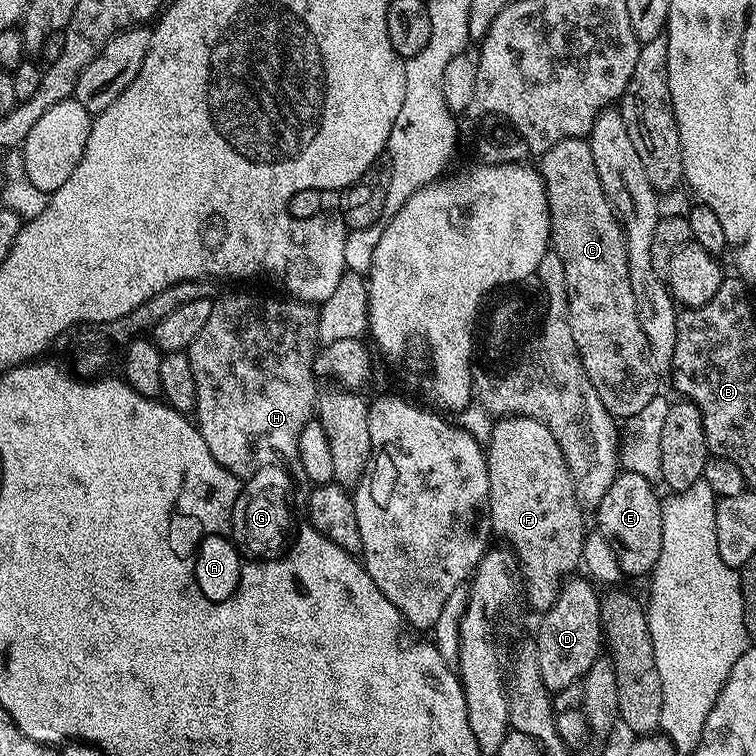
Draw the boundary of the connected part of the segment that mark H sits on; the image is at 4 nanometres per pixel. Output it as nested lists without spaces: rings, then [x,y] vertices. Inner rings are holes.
[[[224,292],[216,296],[206,326],[198,330],[198,338],[194,338],[186,350],[196,387],[194,424],[206,446],[210,446],[210,454],[234,475],[241,478],[249,475],[248,452],[256,455],[257,465],[266,465],[275,461],[275,456],[281,456],[293,485],[304,486],[308,479],[298,458],[298,434],[302,434],[302,426],[313,419],[318,408],[318,377],[314,362],[320,344],[319,318],[313,305],[302,300],[283,299],[251,296],[248,292]]]

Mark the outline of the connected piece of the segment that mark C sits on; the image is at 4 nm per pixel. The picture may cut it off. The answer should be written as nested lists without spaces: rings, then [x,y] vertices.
[[[585,137],[566,138],[550,146],[550,150],[546,150],[539,160],[538,171],[544,179],[550,210],[550,248],[558,254],[558,258],[562,258],[562,266],[566,266],[568,321],[570,330],[574,330],[574,346],[578,346],[586,378],[594,382],[598,398],[602,398],[602,406],[606,406],[613,418],[633,416],[658,395],[658,372],[652,363],[646,334],[642,334],[642,322],[638,322],[638,306],[634,302],[634,290],[630,286],[630,266],[626,262],[623,227],[612,210],[612,203],[606,198],[606,190],[602,190],[602,182],[598,182],[598,170],[594,170],[594,154],[590,154],[590,146]]]

